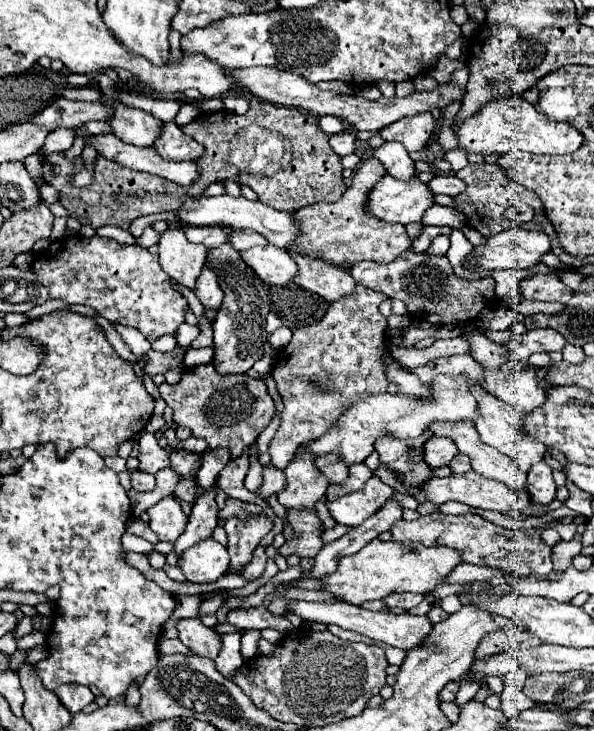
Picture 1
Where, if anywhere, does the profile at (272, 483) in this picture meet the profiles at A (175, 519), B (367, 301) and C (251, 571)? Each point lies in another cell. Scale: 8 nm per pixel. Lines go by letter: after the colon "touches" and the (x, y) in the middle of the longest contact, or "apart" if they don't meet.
A: apart
B: touches (277, 465)
C: apart

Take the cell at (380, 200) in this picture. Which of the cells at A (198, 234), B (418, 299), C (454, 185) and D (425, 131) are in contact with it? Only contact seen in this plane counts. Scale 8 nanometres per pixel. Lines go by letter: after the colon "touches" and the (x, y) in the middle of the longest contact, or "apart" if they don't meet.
A: apart
B: apart
C: touches (430, 188)
D: apart

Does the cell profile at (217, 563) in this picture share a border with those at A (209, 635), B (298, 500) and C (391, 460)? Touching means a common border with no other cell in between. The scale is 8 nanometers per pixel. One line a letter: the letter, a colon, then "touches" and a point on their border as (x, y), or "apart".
A: apart
B: apart
C: apart

